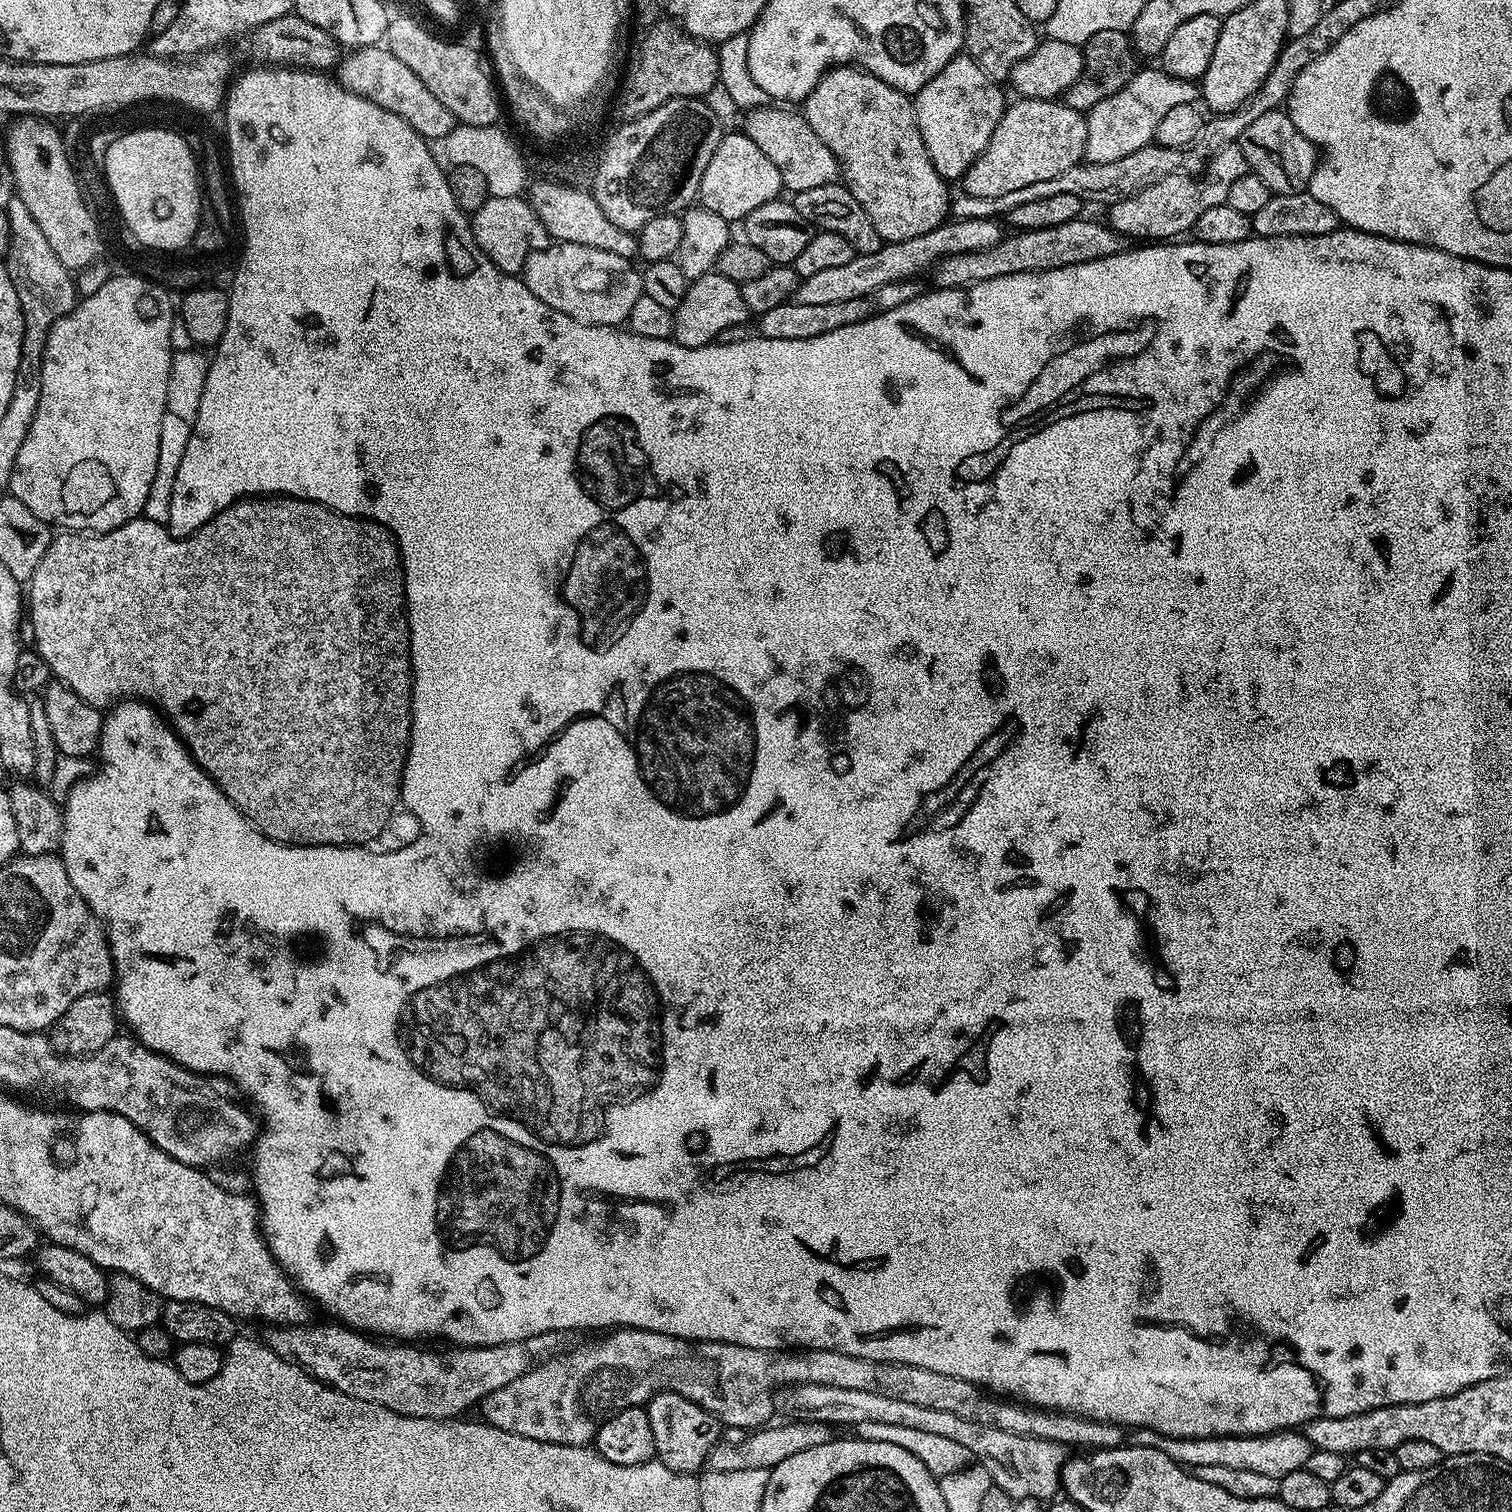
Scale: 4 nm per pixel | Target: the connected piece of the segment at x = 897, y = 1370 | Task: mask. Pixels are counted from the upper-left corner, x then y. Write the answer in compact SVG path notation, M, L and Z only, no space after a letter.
M621 1328L601 1336L604 1337L593 1344L584 1344L581 1348L570 1349L569 1352L561 1351L539 1361L529 1372L522 1374L522 1378L514 1378L510 1386L494 1390L494 1394L482 1401L483 1419L496 1428L513 1432L522 1438L583 1448L595 1441L599 1428L616 1412L647 1405L659 1392L673 1392L682 1394L682 1398L690 1398L690 1402L715 1414L721 1425L728 1427L729 1424L732 1428L755 1430L773 1419L774 1393L789 1384L821 1384L866 1390L873 1394L883 1394L886 1398L898 1398L901 1402L926 1406L929 1410L947 1410L950 1414L958 1414L958 1418L966 1418L966 1422L994 1426L998 1430L1006 1430L1006 1434L1018 1434L1026 1438L1037 1438L1036 1416L1048 1416L1052 1413L1050 1408L1033 1408L1031 1404L989 1394L979 1384L971 1384L950 1374L938 1374L938 1370L922 1370L922 1366L854 1358L854 1354L838 1354L830 1350L804 1350L799 1354L788 1350L767 1352L737 1344L679 1340L677 1336L647 1332L641 1328Z

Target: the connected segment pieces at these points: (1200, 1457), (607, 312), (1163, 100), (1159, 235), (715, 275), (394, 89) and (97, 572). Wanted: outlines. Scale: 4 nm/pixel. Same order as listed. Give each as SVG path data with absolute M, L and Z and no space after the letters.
M1134 1428L1130 1432L1130 1444L1134 1448L1158 1450L1162 1454L1166 1454L1166 1458L1170 1458L1175 1464L1189 1470L1198 1466L1226 1466L1231 1470L1250 1470L1279 1481L1286 1478L1286 1474L1304 1468L1314 1450L1312 1443L1298 1430L1271 1432L1265 1436L1174 1438L1166 1434L1158 1434L1149 1428Z
M552 242L547 248L528 256L522 279L533 294L546 302L546 306L578 322L620 326L627 321L634 302L642 295L641 273L635 272L632 266L632 260L610 254L610 250Z
M1141 67L1110 98L1098 102L1086 114L1086 146L1084 160L1090 164L1098 162L1114 162L1118 158L1126 158L1126 154L1134 154L1134 150L1142 150L1142 146L1153 143L1158 122L1173 106L1196 104L1198 100L1198 84L1194 80L1177 80L1168 72L1156 68Z
M1239 143L1226 145L1209 161L1205 180L1180 170L1171 172L1166 178L1154 182L1154 186L1146 186L1146 190L1138 190L1138 194L1130 194L1130 198L1115 201L1107 209L1106 223L1125 238L1133 236L1136 242L1164 242L1169 238L1183 237L1180 236L1183 232L1191 233L1202 210L1225 203L1230 185L1238 182L1238 178L1249 175L1249 172L1246 154L1242 154Z
M710 271L702 278L689 283L682 302L674 309L676 321L672 331L676 343L687 348L697 348L703 344L711 344L723 332L736 328L748 320L748 304L744 301L741 285L726 278L721 272Z
M369 46L349 51L341 59L334 72L335 79L346 90L364 96L370 102L382 106L382 110L390 110L390 114L398 114L411 126L418 135L429 142L443 142L452 133L454 121L450 110L430 94L426 82L406 66L387 46Z
M298 497L283 498L245 498L231 504L226 510L216 514L210 522L206 522L192 536L177 538L170 535L167 527L153 520L137 518L118 526L109 532L99 534L81 534L75 530L64 530L53 535L52 545L46 550L42 562L38 562L38 570L34 570L30 581L32 587L32 636L36 639L35 651L46 662L49 673L57 681L63 682L78 698L82 698L90 706L107 710L114 704L129 698L143 700L155 706L165 720L172 725L177 736L192 753L192 760L208 775L213 782L230 798L232 805L251 820L252 825L263 836L268 836L280 844L295 844L301 848L314 846L359 846L368 844L386 826L394 810L394 802L400 793L400 783L404 777L404 764L408 761L408 741L412 738L412 651L408 637L408 613L404 599L404 565L400 559L400 546L392 531L377 520L363 516L347 516L316 501L301 500Z

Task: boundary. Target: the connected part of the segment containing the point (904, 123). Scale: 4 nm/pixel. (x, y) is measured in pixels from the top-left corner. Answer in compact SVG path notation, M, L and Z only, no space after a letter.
M833 66L803 101L802 115L814 134L830 146L843 183L847 184L850 194L862 202L862 210L870 214L870 222L874 222L874 230L878 230L881 241L897 244L906 238L918 238L918 234L930 234L930 230L949 219L949 185L934 170L926 154L913 101L905 93L894 90L894 86L886 86L882 78L874 78L874 74L863 68Z

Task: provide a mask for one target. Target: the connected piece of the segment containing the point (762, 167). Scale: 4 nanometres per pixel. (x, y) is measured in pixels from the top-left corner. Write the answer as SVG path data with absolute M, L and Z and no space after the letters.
M736 130L729 131L718 142L718 150L714 150L706 174L702 174L698 200L706 210L714 210L714 214L724 220L740 222L750 210L758 210L758 206L777 199L781 192L780 175L774 162L770 162L770 158L766 158L743 131Z

